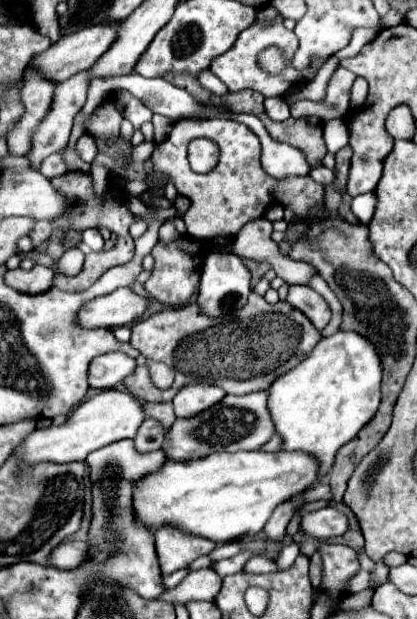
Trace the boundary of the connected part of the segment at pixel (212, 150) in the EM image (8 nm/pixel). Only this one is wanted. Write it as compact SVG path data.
M194 139L188 145L188 163L196 173L208 173L218 163L218 147L208 139Z

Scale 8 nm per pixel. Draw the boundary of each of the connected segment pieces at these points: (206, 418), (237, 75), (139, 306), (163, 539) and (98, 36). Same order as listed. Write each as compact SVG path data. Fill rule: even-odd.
M266 391L262 393L250 393L250 395L226 395L222 401L212 405L210 409L188 417L188 419L176 419L174 425L166 433L168 445L164 447L166 457L174 461L204 457L214 451L254 451L262 447L272 435L274 435L274 423L270 419L270 413L266 409Z
M278 17L278 21L276 21L274 25L248 27L248 29L244 29L244 31L238 35L238 41L234 43L234 47L232 47L228 53L224 53L224 55L220 55L220 57L216 57L216 59L212 61L210 71L212 71L216 77L220 77L220 79L228 85L228 91L256 89L256 91L260 91L264 97L280 97L280 95L286 95L292 87L304 83L306 77L314 75L314 73L318 71L318 67L322 65L320 61L314 61L314 65L312 65L310 71L284 69L284 71L278 73L278 75L266 73L266 71L260 69L260 65L258 65L258 55L260 55L260 51L264 51L264 49L270 47L270 45L280 47L280 49L284 51L284 55L286 55L288 61L292 59L292 51L296 51L296 47L298 47L298 39L294 37L294 33L288 31L288 29L282 25L282 17ZM276 27L282 27L282 29L276 29ZM276 35L278 35L278 39L276 39ZM276 41L278 41L278 43L276 43Z
M116 289L110 295L96 297L82 305L78 311L78 325L84 329L96 327L120 327L130 325L134 319L142 317L148 303L144 297L130 289Z
M170 527L158 529L158 533L154 533L154 539L162 575L186 569L196 557L210 553L216 545L202 537L186 537L186 533L178 533L178 529Z
M116 23L112 25L90 25L90 27L84 27L82 31L78 33L70 33L70 35L62 35L56 43L52 43L46 51L34 55L30 59L30 65L38 75L42 75L46 81L50 83L62 83L66 81L68 77L72 77L74 73L78 71L84 71L84 69L90 69L90 65L94 65L94 61L110 47L110 41L114 41L116 37Z

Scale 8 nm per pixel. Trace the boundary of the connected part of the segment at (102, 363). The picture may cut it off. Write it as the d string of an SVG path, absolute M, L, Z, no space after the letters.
M104 353L92 359L88 383L96 389L116 389L136 369L136 361L124 353Z

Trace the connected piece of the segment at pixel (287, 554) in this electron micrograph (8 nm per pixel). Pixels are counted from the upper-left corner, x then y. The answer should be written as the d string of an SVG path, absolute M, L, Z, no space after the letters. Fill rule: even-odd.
M286 543L284 549L280 551L278 559L276 559L278 569L280 569L280 571L290 569L290 565L294 565L294 559L298 557L298 553L300 553L300 551L298 551L298 545L296 545L296 543Z

